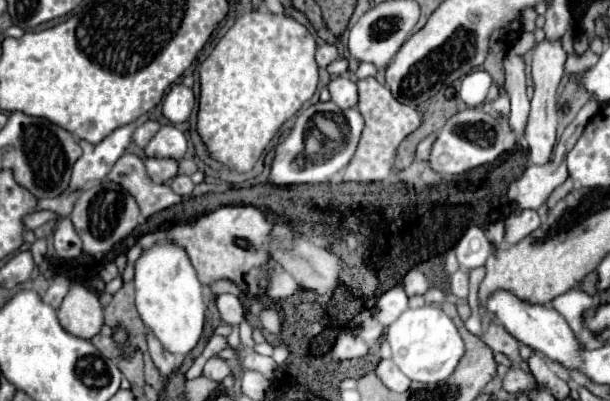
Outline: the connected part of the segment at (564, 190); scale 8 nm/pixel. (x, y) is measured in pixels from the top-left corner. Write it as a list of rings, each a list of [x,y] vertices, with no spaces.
[[[567,179],[565,183],[561,183],[561,185],[559,185],[559,187],[557,187],[557,189],[551,193],[551,197],[547,199],[549,209],[551,209],[551,207],[553,207],[557,201],[561,201],[561,199],[563,199],[567,193],[571,193],[571,191],[573,191],[573,187],[575,187],[575,183],[573,183],[571,179]]]

